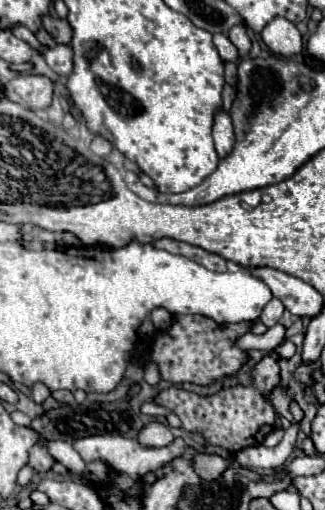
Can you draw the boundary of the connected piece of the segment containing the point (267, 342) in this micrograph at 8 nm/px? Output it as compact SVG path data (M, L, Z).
M276 324L276 326L272 326L266 334L258 336L256 348L258 348L258 350L274 350L274 348L284 340L284 334L286 334L286 328L284 328L282 324Z

